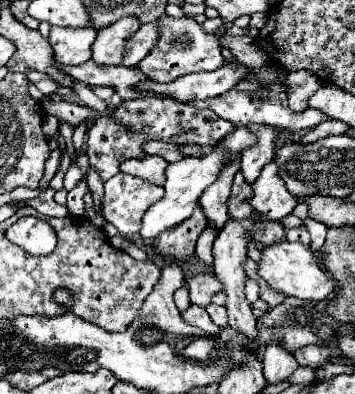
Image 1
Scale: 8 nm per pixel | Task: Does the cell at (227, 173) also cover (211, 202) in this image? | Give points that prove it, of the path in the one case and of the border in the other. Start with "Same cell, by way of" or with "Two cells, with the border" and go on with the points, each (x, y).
Same cell, by way of (216, 186)

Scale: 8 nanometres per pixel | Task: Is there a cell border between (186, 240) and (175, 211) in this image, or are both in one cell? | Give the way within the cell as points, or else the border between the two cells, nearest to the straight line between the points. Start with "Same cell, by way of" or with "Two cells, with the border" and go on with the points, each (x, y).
Two cells, with the border (154, 241), (168, 228), (176, 227), (184, 222), (184, 220), (190, 218), (198, 206)

